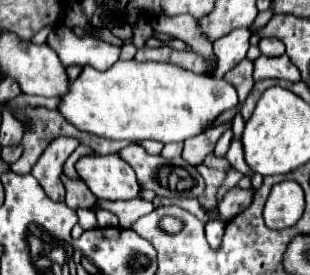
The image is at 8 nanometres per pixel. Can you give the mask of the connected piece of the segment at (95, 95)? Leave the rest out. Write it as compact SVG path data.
M117 60L109 70L99 72L83 66L81 74L69 82L69 92L59 100L59 114L75 128L103 136L107 140L159 140L183 142L199 134L221 112L239 106L237 90L213 76L195 74L173 64Z

